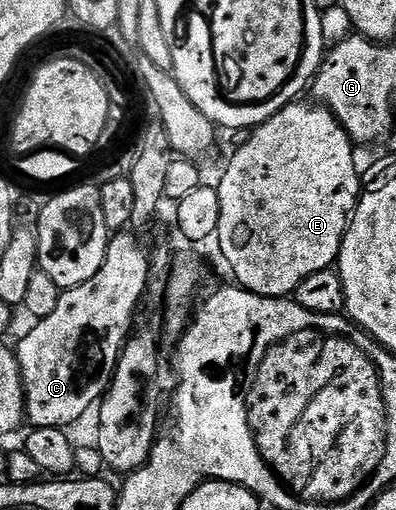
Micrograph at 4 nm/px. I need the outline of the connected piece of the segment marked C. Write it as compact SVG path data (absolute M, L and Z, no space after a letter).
M123 230L117 234L111 235L110 245L104 254L104 266L100 266L100 270L96 270L96 274L92 278L88 278L88 282L84 282L75 288L67 288L62 292L60 302L56 302L56 310L52 310L52 314L41 317L37 321L38 325L23 338L19 344L16 344L16 355L18 357L18 365L20 366L20 374L22 375L22 385L24 386L24 399L26 402L26 420L33 425L34 428L61 428L69 429L69 424L74 424L86 411L93 409L95 405L105 396L107 388L110 387L110 380L114 376L114 371L118 365L118 355L122 353L122 348L126 344L126 337L130 335L132 327L135 325L134 311L138 308L138 303L142 300L142 295L147 295L148 285L150 282L150 252L142 249L142 244L134 236L129 236L129 231Z

